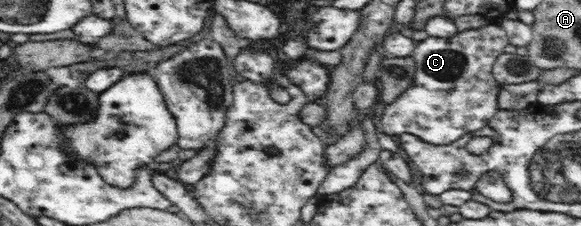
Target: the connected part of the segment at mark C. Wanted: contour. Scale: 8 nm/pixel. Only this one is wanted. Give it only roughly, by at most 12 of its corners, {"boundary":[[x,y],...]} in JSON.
{"boundary":[[500,24],[419,42],[384,133],[448,145],[499,113]]}

